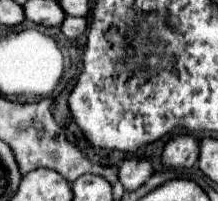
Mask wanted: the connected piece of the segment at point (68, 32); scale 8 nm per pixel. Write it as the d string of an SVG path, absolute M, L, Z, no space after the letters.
M64 17L60 29L68 39L76 39L86 31L86 19L84 17Z

